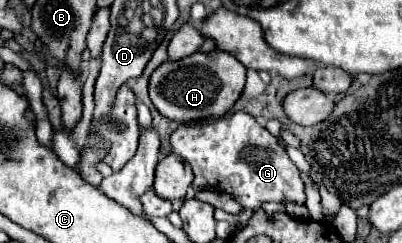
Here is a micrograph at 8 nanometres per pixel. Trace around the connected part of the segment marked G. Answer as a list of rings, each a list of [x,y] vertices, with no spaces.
[[[237,111],[227,117],[219,117],[213,123],[179,125],[171,135],[171,151],[191,165],[195,175],[193,187],[229,193],[245,209],[259,209],[261,203],[265,201],[305,203],[305,183],[301,179],[297,165],[287,157],[287,151],[279,145],[279,139],[273,137],[265,127],[257,125],[257,121],[243,111]]]

